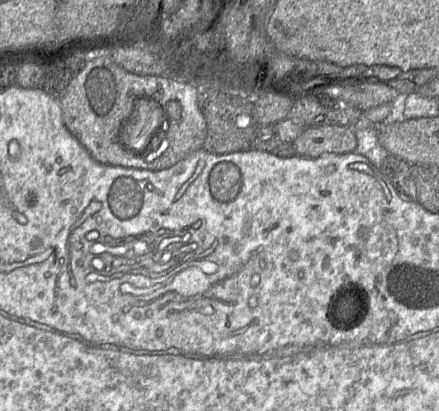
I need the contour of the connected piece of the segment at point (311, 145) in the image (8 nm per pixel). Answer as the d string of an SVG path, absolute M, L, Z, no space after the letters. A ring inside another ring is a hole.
M322 125L305 128L293 146L296 155L317 158L325 154L354 152L357 140L351 127Z

